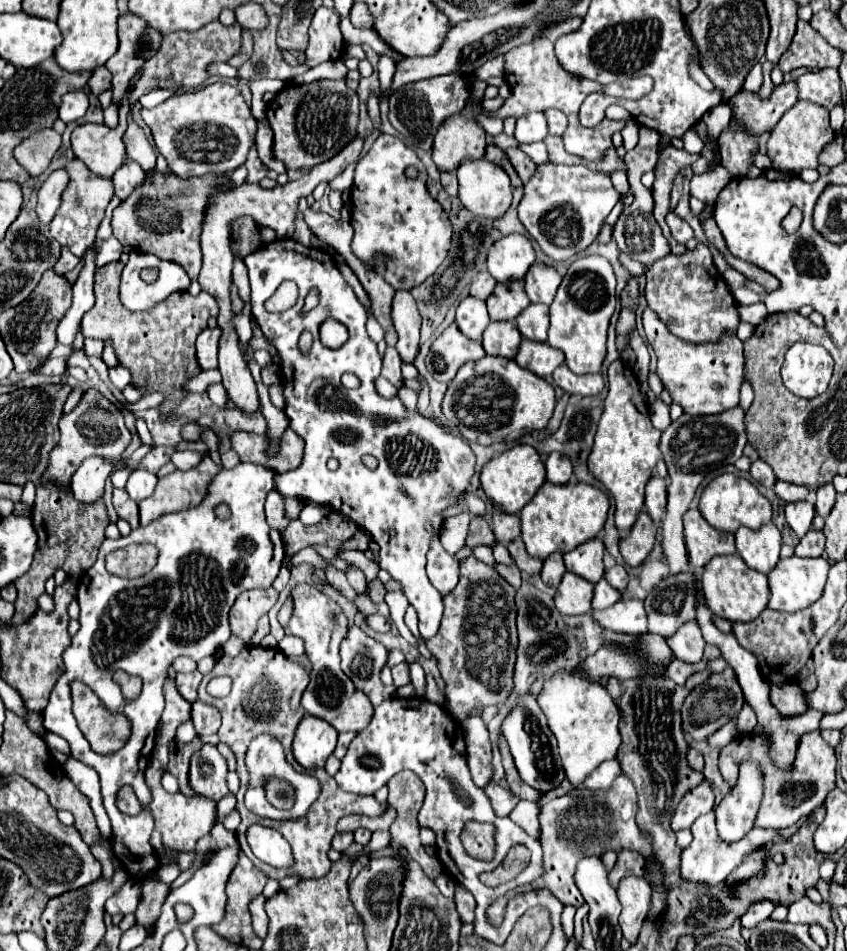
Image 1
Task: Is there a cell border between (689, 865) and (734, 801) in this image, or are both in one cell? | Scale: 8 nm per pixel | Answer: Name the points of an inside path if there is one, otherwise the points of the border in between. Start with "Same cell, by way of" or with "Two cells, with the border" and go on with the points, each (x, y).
Two cells, with the border (713, 812), (715, 813), (715, 826), (718, 837), (726, 843), (740, 841), (753, 828)

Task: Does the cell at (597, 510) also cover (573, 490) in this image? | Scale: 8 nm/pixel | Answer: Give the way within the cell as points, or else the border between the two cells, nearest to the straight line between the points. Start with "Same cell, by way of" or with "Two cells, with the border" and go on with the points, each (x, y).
Same cell, by way of (575, 507)

